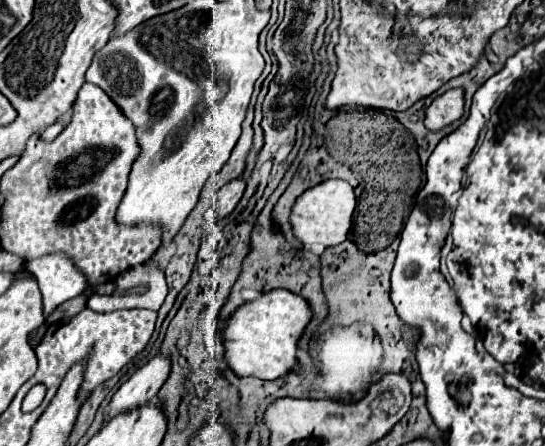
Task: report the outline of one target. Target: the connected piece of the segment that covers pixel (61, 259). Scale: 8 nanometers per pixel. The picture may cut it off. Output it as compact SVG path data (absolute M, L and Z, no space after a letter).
M49 254L25 264L39 282L43 294L45 316L61 302L79 296L87 288L85 276L73 266L65 254Z

